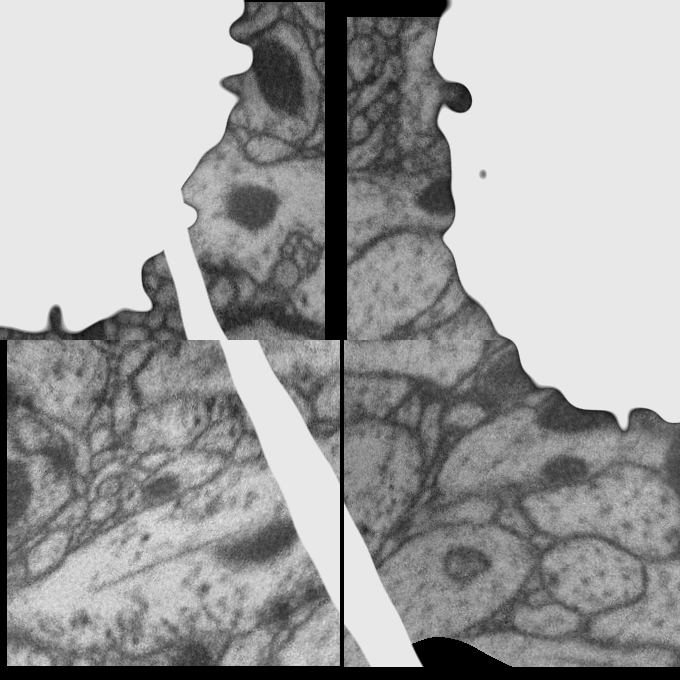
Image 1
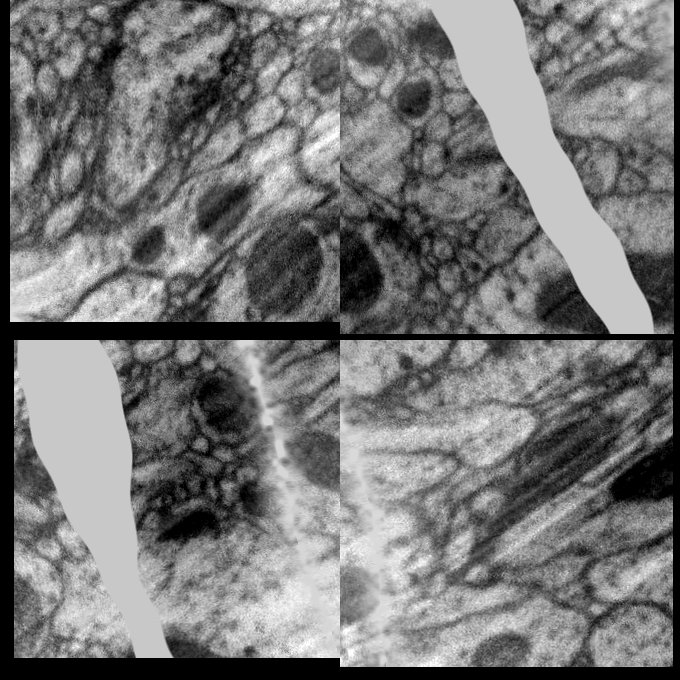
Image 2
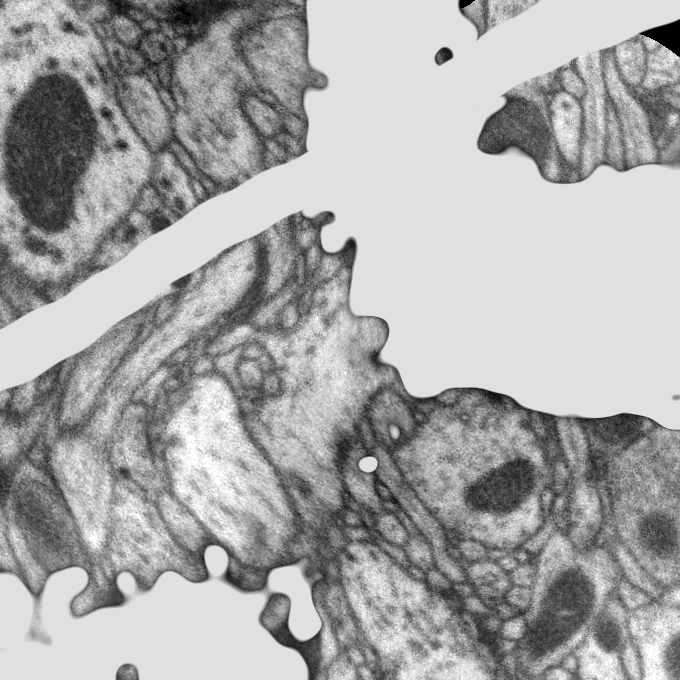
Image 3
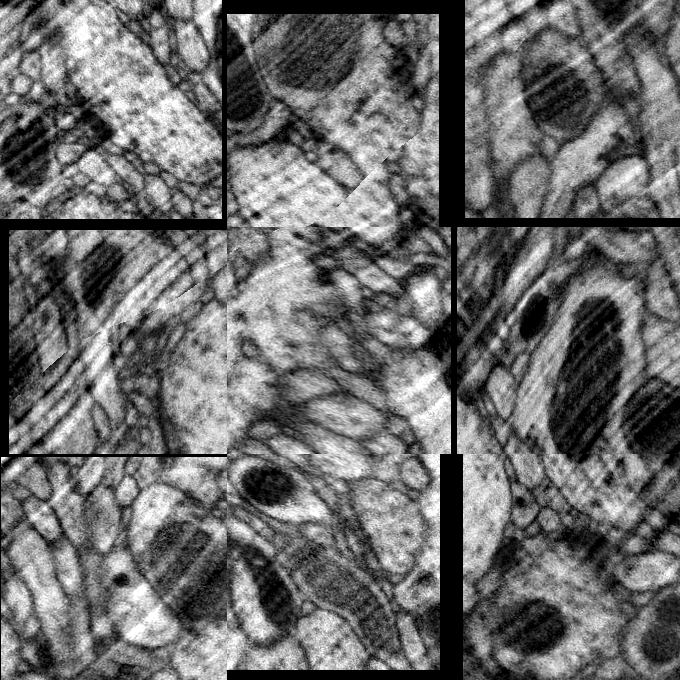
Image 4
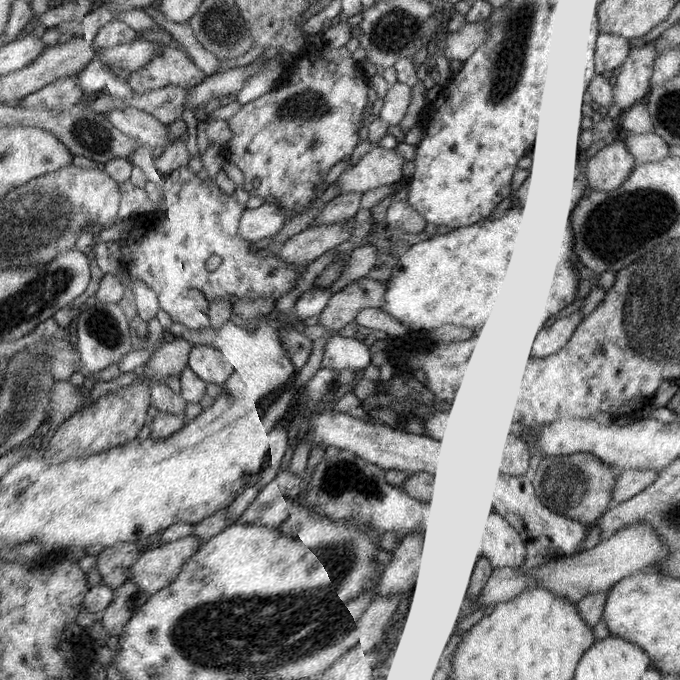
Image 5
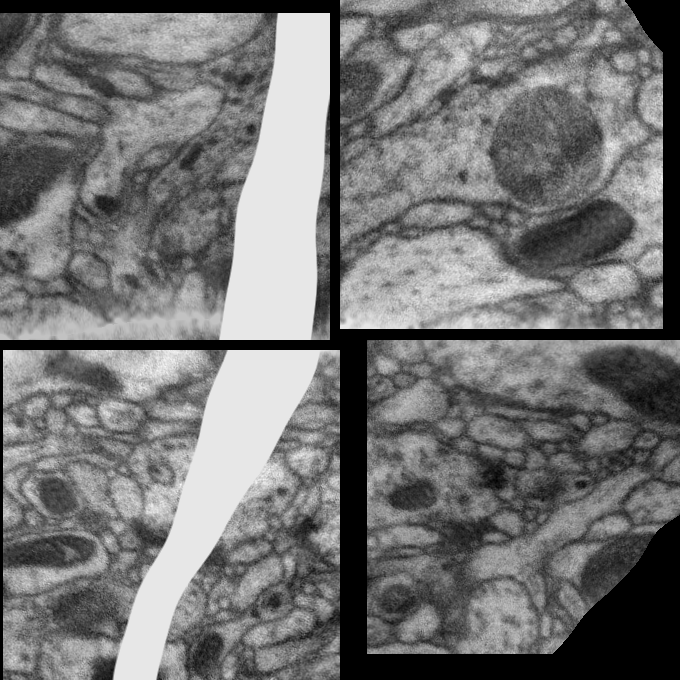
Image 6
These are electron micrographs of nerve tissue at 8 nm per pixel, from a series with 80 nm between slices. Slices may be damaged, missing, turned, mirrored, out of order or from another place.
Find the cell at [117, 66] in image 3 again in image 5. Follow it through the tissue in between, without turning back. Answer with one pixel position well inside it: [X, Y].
[127, 601]

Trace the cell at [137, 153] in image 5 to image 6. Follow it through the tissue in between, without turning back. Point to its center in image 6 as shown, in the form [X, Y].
[264, 573]

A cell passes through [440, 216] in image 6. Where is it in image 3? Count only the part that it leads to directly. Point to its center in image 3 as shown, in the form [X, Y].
[186, 529]

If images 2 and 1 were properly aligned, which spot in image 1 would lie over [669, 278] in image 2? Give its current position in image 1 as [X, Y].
[252, 541]

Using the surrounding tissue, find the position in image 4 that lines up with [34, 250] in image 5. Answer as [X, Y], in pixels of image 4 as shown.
[223, 565]

